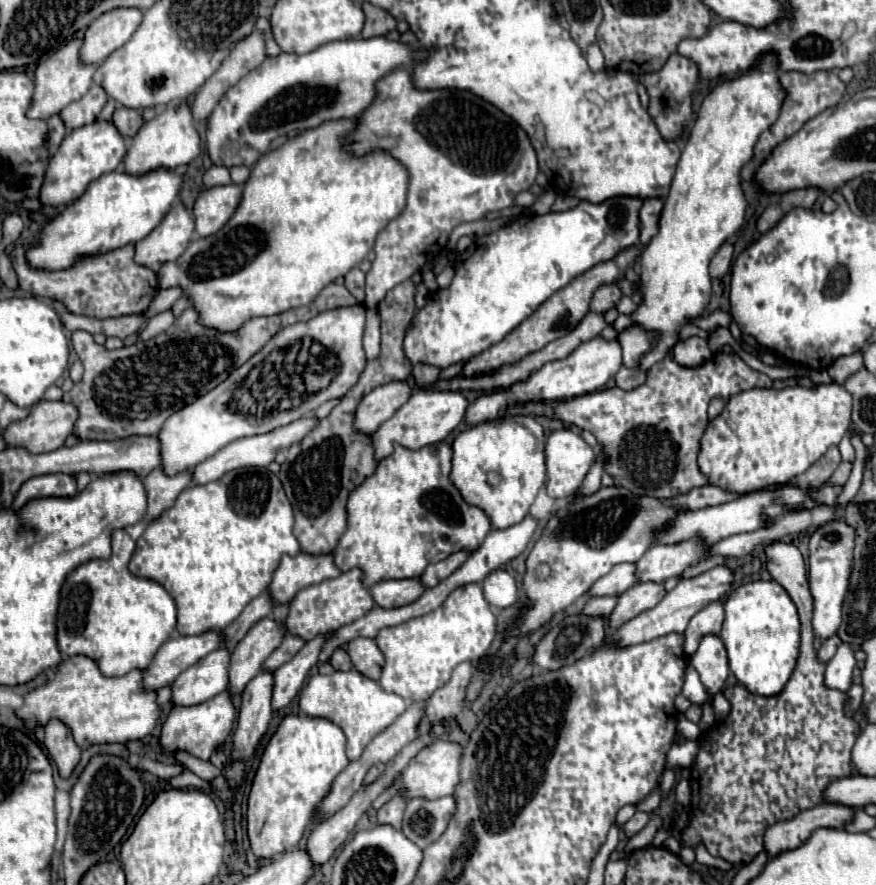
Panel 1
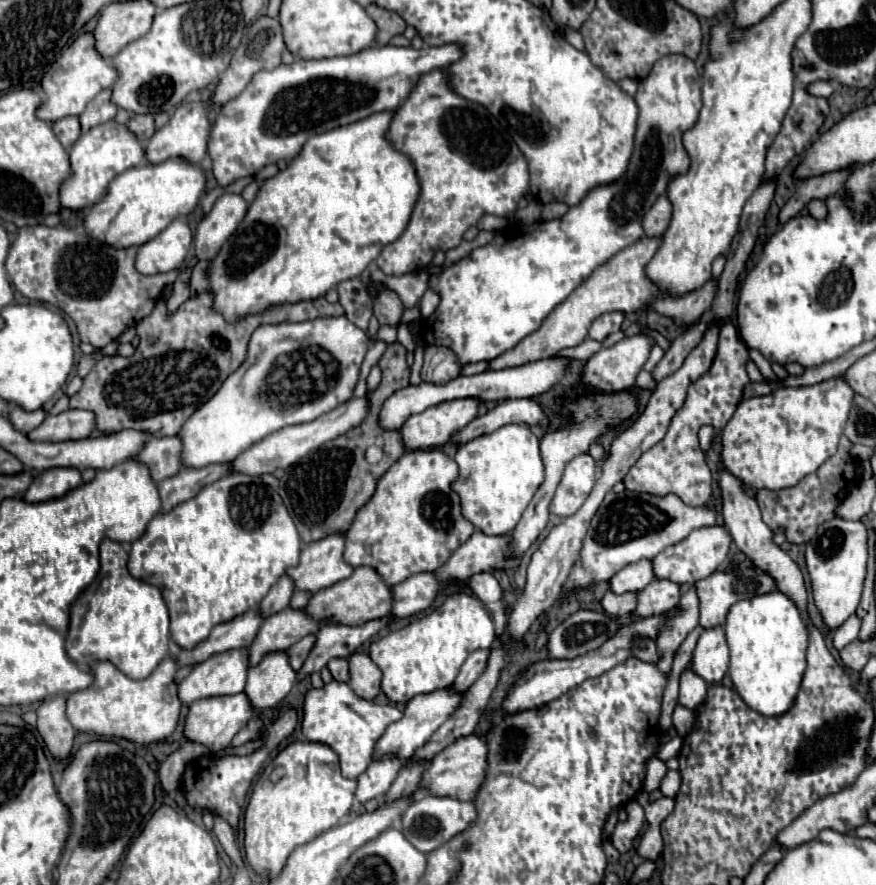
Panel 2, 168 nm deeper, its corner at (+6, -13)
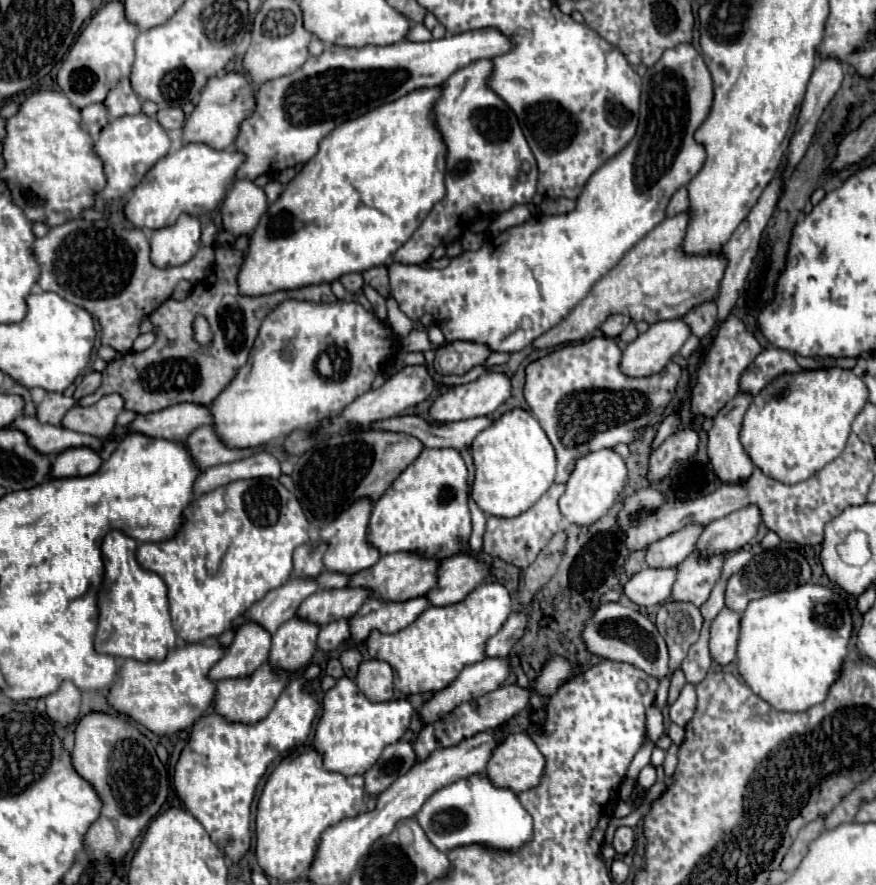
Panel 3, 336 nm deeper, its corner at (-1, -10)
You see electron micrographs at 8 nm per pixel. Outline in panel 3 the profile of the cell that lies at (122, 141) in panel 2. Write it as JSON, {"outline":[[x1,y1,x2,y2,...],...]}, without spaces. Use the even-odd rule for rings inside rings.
{"outline":[[135,114,127,118,115,118,111,120,99,134,99,138,93,144,95,154,103,162,103,170,107,174,107,186,97,194,99,200,115,200,129,194,135,184,141,182,145,172,167,154,169,150,169,136,159,126,155,118,149,118,145,114]]}

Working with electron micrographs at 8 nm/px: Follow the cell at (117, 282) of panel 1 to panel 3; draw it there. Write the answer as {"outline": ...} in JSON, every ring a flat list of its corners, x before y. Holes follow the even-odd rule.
{"outline":[[83,218,55,226,47,236,37,238,33,242,33,254,41,268,37,286,93,314,101,324,101,344,117,352,131,350,143,318,171,296,179,280,199,282,213,266,213,248,201,248,189,262,159,270,149,262,149,238,143,230]]}

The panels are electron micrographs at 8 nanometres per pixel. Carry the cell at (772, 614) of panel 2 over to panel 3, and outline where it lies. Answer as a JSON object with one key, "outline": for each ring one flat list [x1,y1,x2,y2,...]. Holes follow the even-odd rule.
{"outline":[[805,584,795,590,783,590,749,602,741,616,739,646,737,646,737,668,747,686,761,696,769,706,781,712,803,712,815,704,821,704,827,696,829,686,837,680,841,664,847,656,847,644,851,636,851,614,847,600,837,592]]}

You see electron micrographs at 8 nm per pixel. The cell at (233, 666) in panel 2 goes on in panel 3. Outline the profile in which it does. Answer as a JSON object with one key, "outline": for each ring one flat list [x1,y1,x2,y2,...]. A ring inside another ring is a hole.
{"outline":[[245,624,235,632,231,646,227,646,223,658,207,672,207,678,211,682,219,682,223,678,243,678,243,674,251,674,251,670,257,670,267,660,269,648,271,648,271,634,259,624]]}

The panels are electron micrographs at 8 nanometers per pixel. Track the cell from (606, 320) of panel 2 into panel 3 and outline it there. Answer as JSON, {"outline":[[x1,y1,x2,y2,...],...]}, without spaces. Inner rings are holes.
{"outline":[[613,314,611,318,607,318,603,324,601,324,601,332,607,336,607,338,617,338,623,330,625,330,625,326,631,322,631,318,629,316,625,316,625,314]]}

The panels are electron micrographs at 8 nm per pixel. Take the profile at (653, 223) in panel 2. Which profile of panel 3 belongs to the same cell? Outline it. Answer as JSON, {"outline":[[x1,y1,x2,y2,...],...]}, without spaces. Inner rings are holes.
{"outline":[[683,186,683,188,679,188,679,190,673,194,673,198,671,198,669,206,667,206,667,216,671,218,671,216,683,214,683,212,687,212,687,210,689,210,689,196,687,196,687,188]]}

